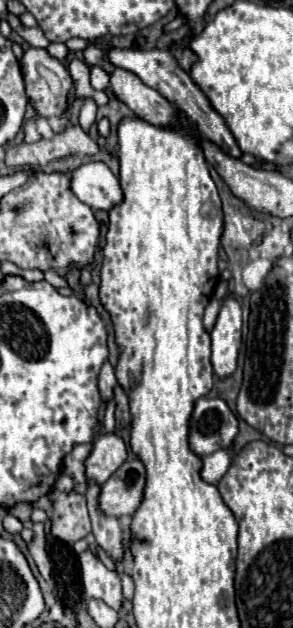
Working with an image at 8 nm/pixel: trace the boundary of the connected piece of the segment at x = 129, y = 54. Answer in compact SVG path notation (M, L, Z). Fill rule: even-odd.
M104 38L96 40L96 46L106 54L106 58L110 60L110 64L130 70L134 72L144 84L148 84L150 88L158 90L164 98L168 98L170 102L174 102L180 110L184 110L188 114L188 118L198 126L198 130L202 132L202 136L206 140L210 140L212 144L216 144L218 148L222 148L224 154L232 156L232 158L242 158L242 150L236 144L232 132L228 130L224 118L210 106L208 98L204 96L204 92L198 88L198 84L176 64L176 58L168 52L168 50L142 50L142 48L118 48L118 46L108 46Z

